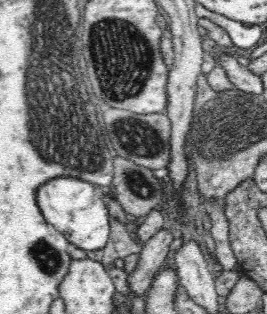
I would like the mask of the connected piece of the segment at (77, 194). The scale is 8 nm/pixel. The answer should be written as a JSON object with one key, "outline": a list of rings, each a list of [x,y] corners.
{"outline":[[[69,176],[53,178],[40,185],[36,199],[45,220],[70,243],[86,251],[104,249],[110,237],[109,211],[91,182]]]}

